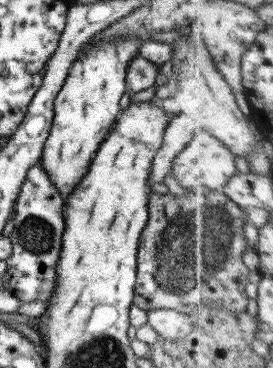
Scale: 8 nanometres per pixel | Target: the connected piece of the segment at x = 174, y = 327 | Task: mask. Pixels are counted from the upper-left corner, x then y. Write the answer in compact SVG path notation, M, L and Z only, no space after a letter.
M158 308L147 311L148 322L162 338L176 340L183 339L194 330L194 322L189 313L182 313L173 309Z

